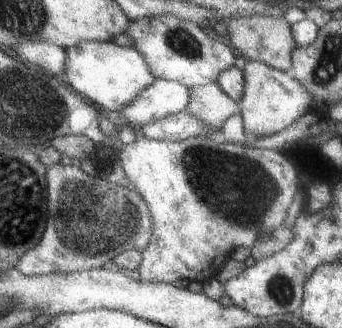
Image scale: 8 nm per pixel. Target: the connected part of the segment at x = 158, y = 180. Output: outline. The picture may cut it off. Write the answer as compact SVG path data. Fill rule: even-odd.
M196 136L178 142L158 142L150 138L118 144L120 158L134 188L148 200L154 216L154 236L144 250L144 260L136 270L144 282L172 284L176 280L200 282L216 278L230 260L236 246L252 248L278 228L284 228L288 208L300 192L298 172L290 160L278 150L264 150L258 144L222 144L212 136Z

